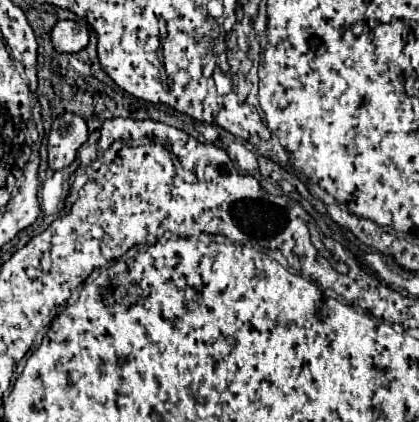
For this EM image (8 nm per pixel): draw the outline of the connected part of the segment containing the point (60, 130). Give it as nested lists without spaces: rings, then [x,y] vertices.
[[[67,112],[55,118],[47,142],[51,170],[67,168],[75,160],[79,146],[85,144],[87,138],[89,138],[89,128],[79,114]]]

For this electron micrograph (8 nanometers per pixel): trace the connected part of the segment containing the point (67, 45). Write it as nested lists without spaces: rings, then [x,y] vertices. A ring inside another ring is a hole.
[[[61,20],[53,26],[51,42],[57,52],[75,54],[89,44],[89,30],[75,20]]]

